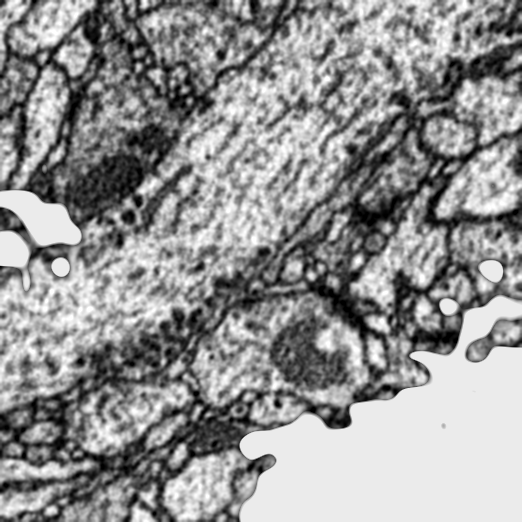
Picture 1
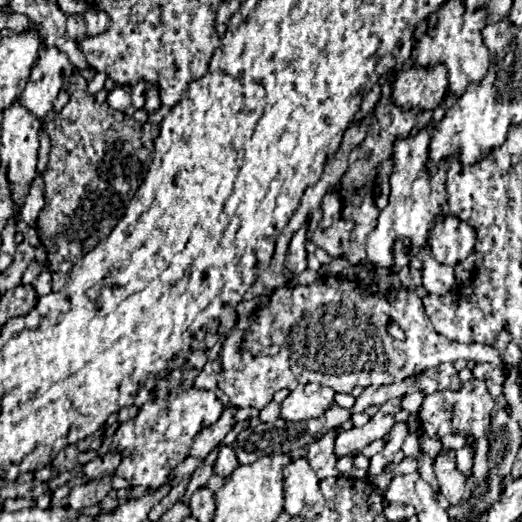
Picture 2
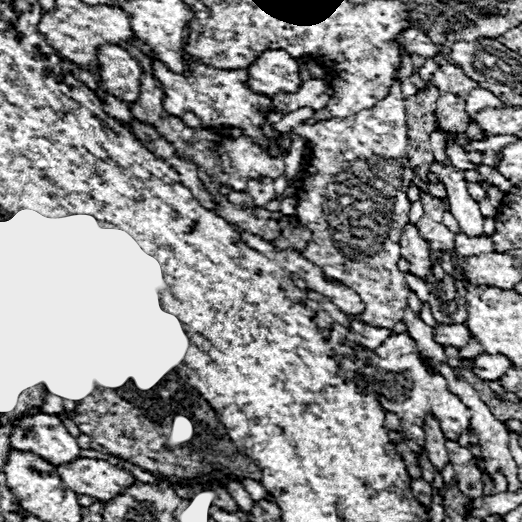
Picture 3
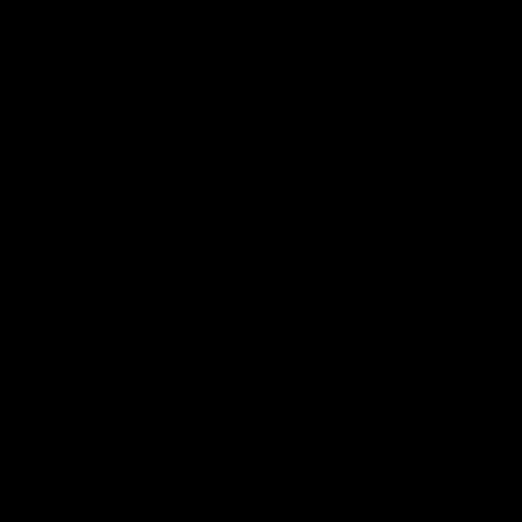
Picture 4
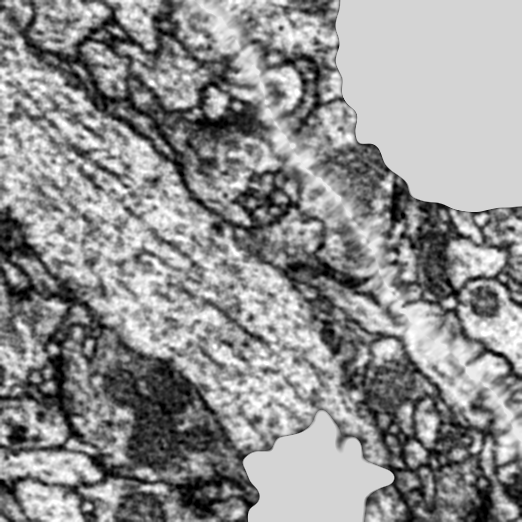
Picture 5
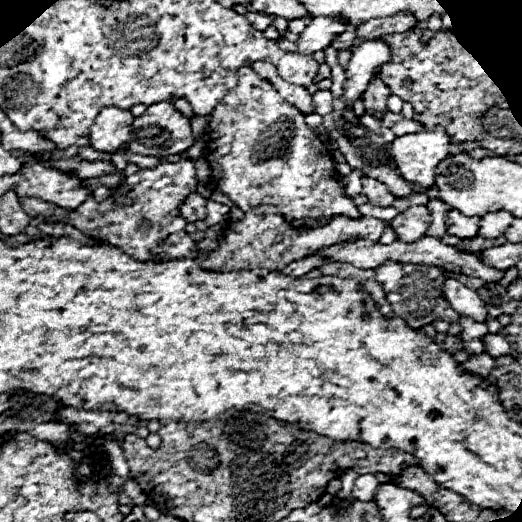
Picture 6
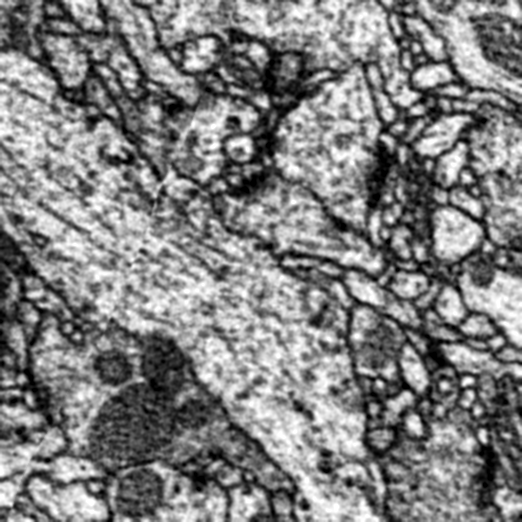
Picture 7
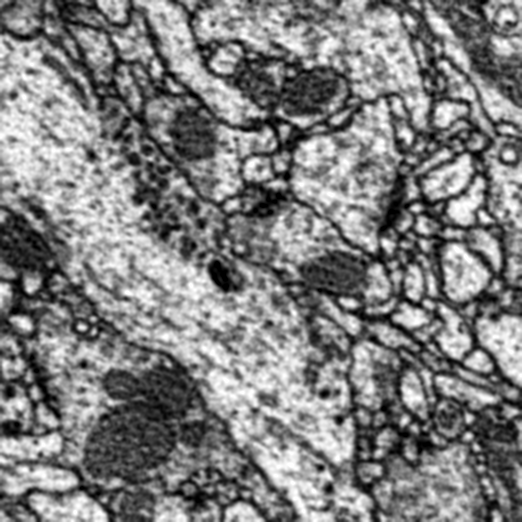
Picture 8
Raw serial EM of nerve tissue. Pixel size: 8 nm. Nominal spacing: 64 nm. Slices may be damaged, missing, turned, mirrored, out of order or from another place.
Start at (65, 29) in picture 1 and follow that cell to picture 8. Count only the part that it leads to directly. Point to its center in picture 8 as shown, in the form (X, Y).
(73, 515)

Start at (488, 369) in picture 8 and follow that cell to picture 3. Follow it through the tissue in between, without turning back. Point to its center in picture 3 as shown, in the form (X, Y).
(517, 380)

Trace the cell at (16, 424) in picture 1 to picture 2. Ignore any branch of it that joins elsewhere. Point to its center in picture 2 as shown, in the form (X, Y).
(65, 461)

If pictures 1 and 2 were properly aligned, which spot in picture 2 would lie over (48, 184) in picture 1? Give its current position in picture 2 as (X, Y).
(37, 232)

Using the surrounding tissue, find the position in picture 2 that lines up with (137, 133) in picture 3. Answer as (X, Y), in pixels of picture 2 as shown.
(367, 108)

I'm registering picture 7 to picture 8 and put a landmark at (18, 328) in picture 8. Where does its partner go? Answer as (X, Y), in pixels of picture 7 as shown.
(4, 336)

